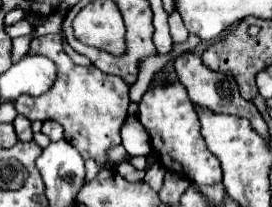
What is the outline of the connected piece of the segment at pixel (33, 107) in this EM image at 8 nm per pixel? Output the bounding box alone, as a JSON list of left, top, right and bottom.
[16,35,130,169]

